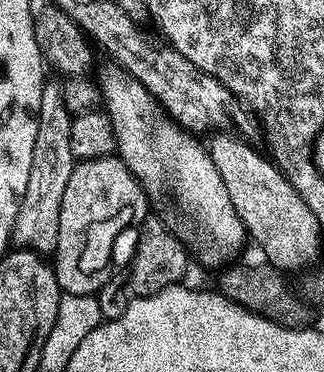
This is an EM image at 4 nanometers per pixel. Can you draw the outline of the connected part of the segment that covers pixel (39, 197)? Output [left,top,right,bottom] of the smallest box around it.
[25,82,75,250]

